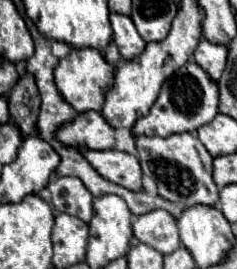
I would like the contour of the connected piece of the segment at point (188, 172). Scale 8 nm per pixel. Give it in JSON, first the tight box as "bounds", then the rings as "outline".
{"bounds":[136,133,218,207],"outline":[[[178,133],[172,137],[138,137],[136,147],[140,153],[140,165],[146,177],[154,179],[158,185],[160,197],[182,203],[184,207],[194,205],[216,205],[218,187],[212,179],[212,155],[204,145],[190,133]]]}

